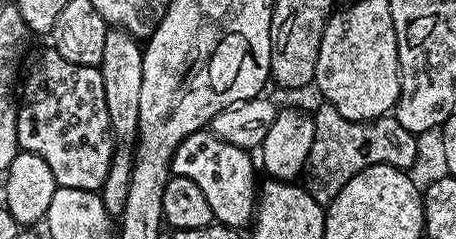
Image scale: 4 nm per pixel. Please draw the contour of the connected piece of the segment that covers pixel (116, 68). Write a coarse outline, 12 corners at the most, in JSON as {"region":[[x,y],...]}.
{"region":[[107,29],[104,104],[118,143],[100,193],[121,215],[134,167],[140,84],[139,39]]}

